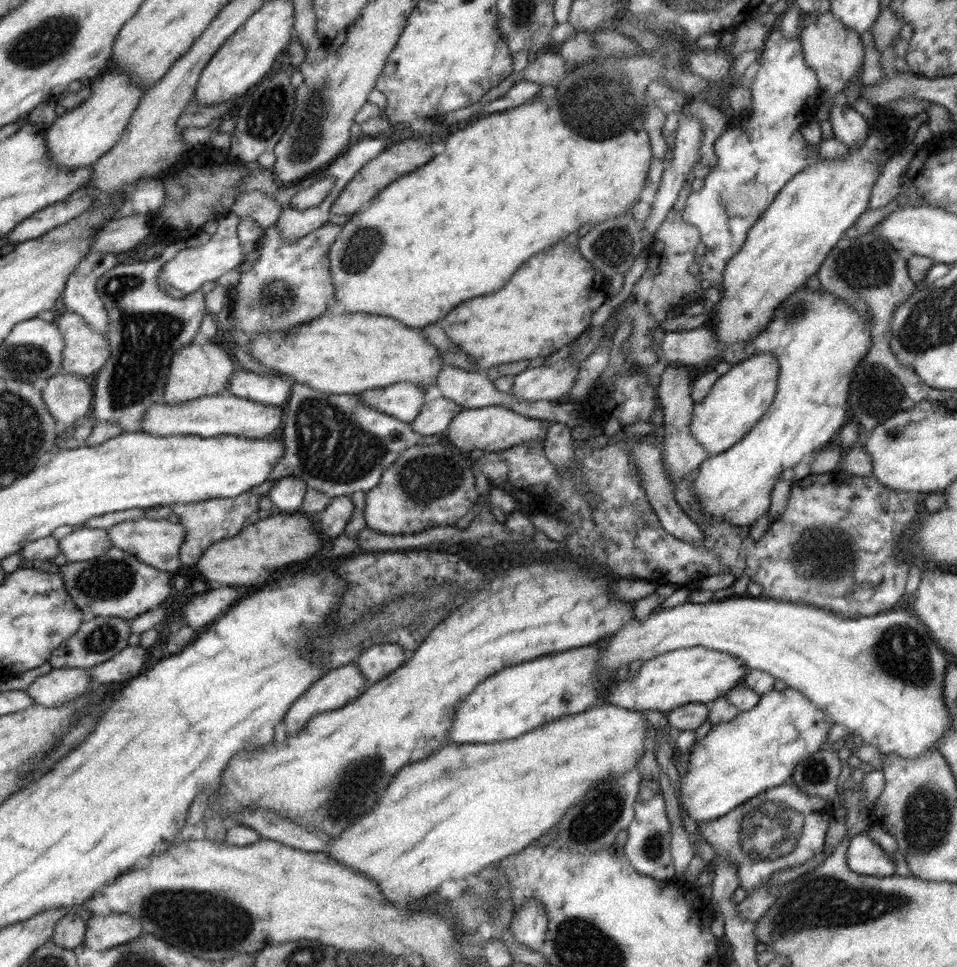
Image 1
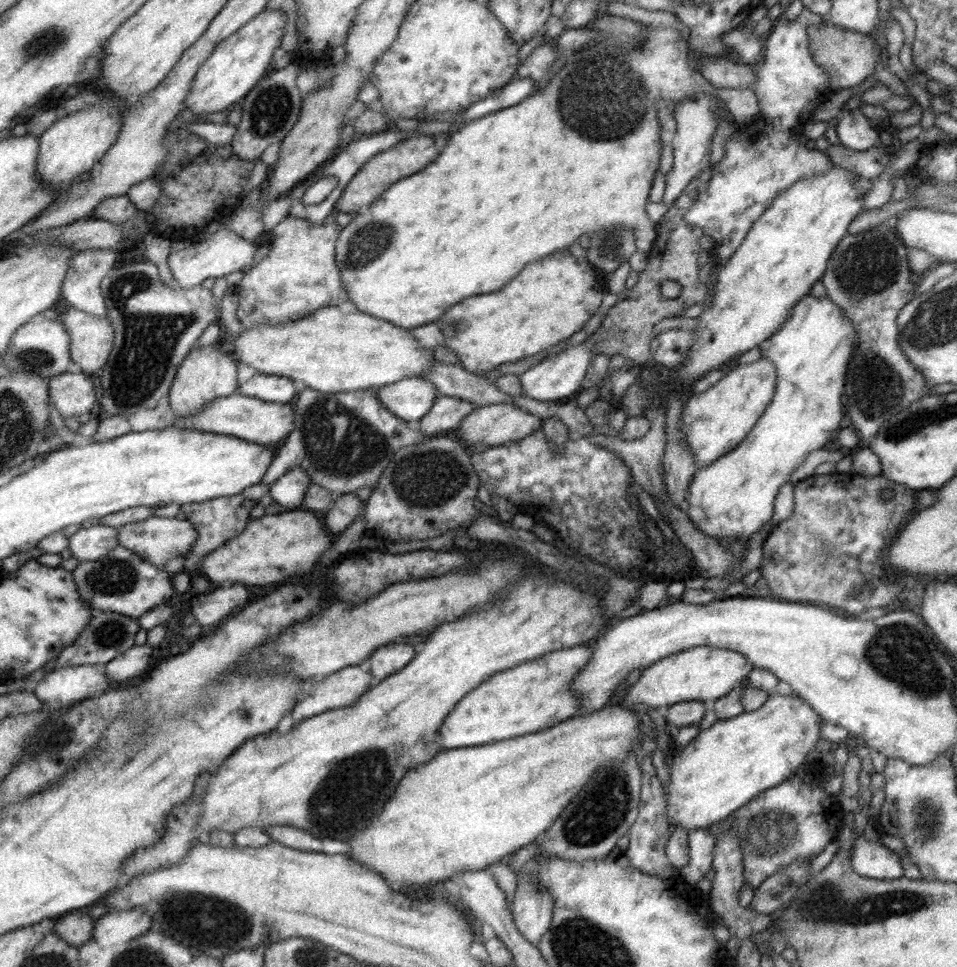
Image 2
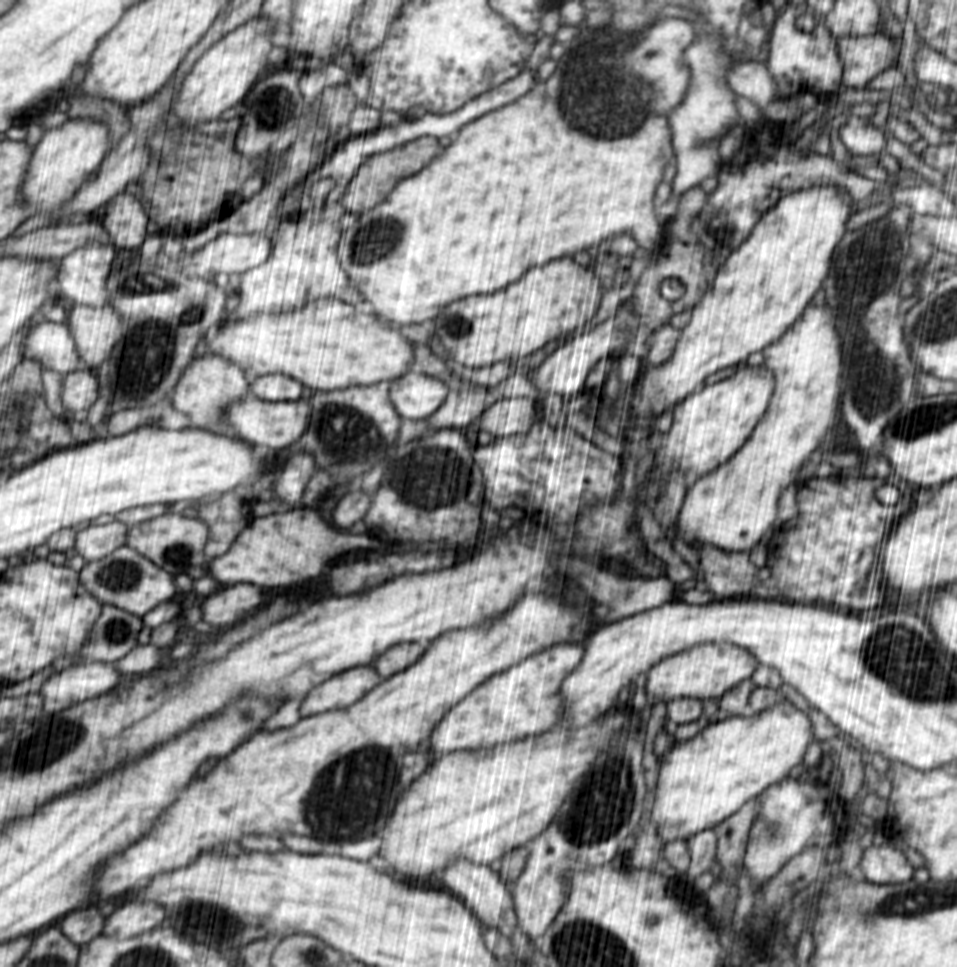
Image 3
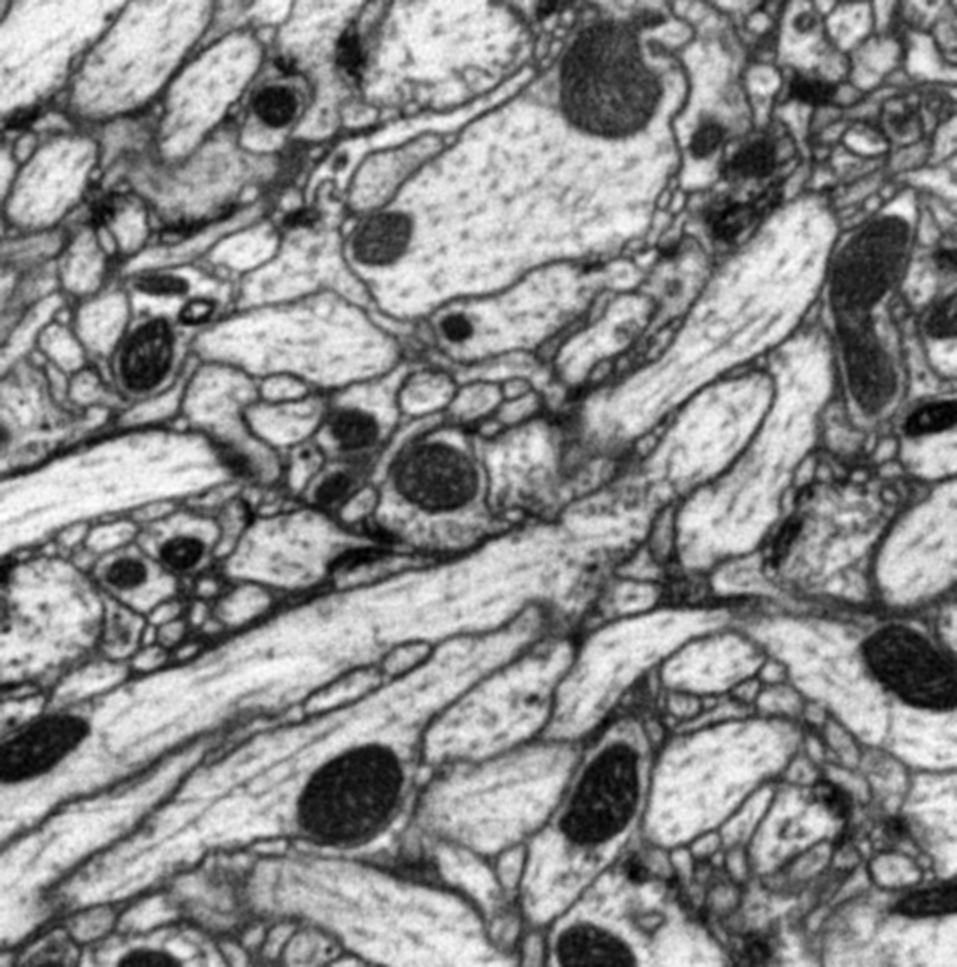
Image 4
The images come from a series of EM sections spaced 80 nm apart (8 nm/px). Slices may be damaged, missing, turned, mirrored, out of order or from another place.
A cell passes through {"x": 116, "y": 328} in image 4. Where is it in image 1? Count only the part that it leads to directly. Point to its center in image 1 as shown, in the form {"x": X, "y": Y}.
{"x": 84, "y": 352}

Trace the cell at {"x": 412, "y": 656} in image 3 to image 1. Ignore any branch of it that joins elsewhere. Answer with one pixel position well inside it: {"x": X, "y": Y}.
{"x": 379, "y": 661}

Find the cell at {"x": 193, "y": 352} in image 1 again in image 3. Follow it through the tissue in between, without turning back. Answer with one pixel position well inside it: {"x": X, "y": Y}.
{"x": 210, "y": 382}

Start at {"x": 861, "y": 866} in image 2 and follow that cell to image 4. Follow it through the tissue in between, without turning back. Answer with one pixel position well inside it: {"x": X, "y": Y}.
{"x": 890, "y": 870}

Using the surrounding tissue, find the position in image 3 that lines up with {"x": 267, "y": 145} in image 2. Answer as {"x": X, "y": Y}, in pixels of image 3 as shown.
{"x": 267, "y": 145}

